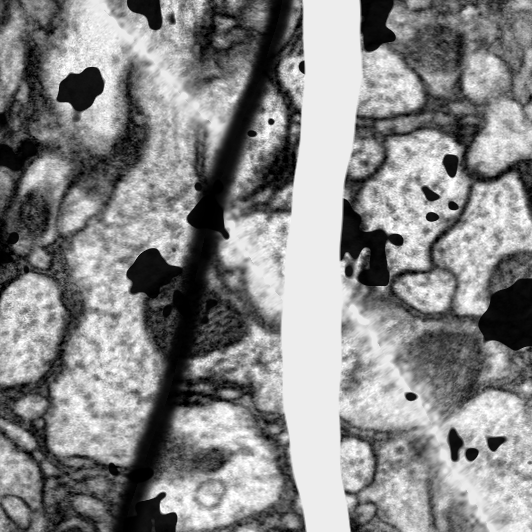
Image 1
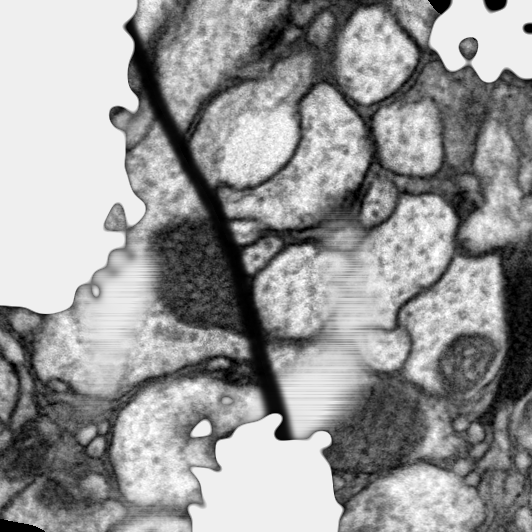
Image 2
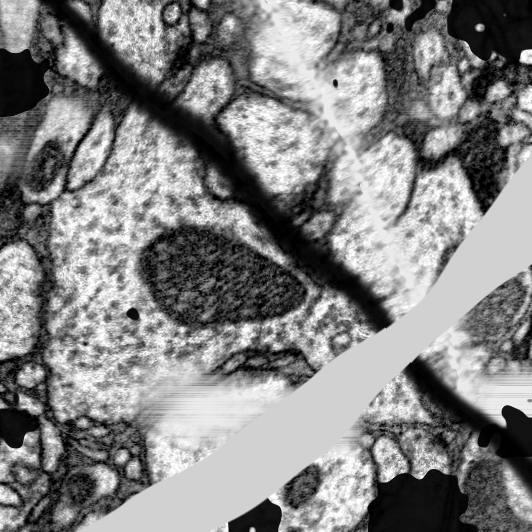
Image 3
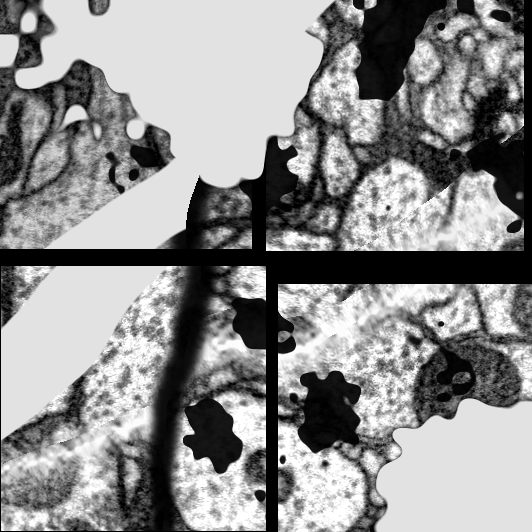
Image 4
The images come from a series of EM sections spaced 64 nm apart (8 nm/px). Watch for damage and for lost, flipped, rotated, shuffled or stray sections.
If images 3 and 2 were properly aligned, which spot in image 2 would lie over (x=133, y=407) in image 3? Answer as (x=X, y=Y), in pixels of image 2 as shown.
(x=114, y=381)

